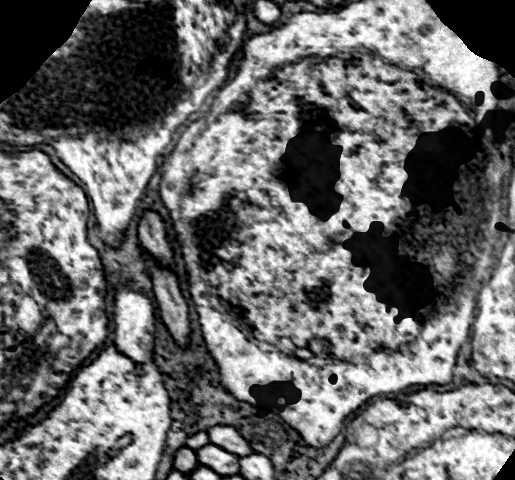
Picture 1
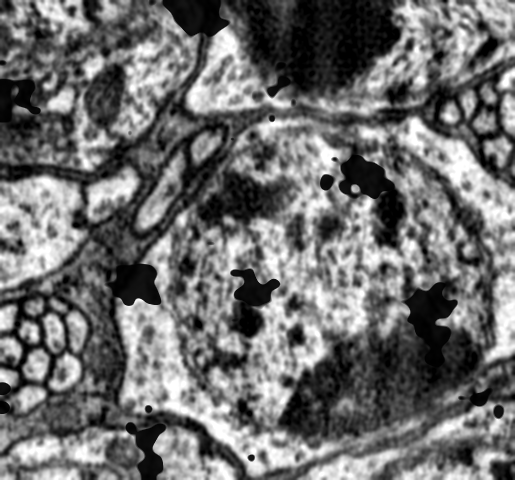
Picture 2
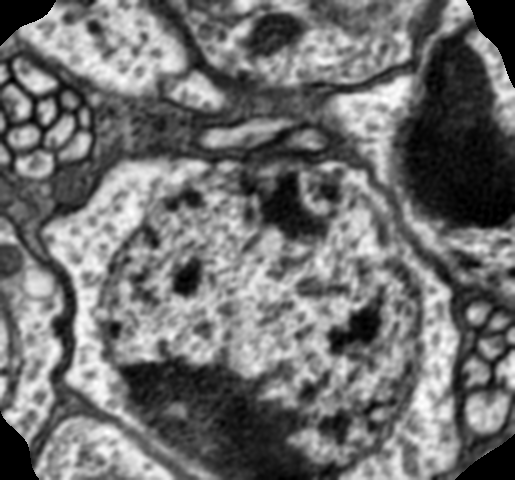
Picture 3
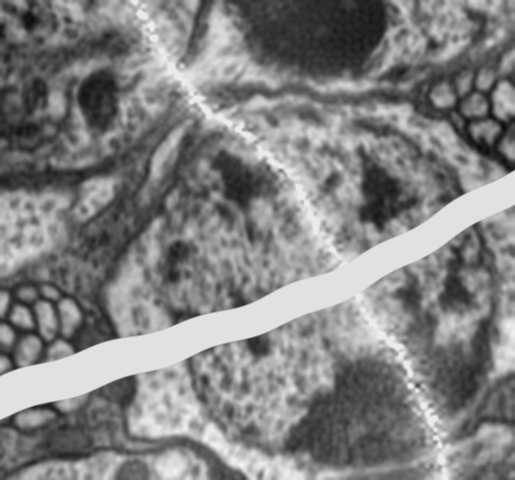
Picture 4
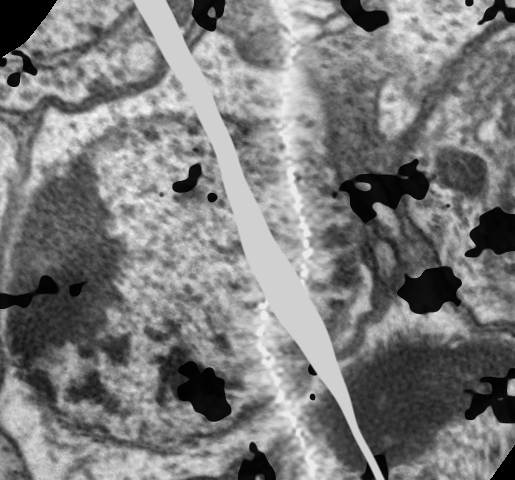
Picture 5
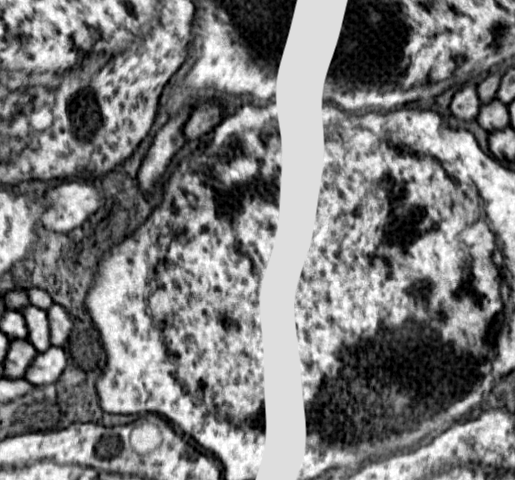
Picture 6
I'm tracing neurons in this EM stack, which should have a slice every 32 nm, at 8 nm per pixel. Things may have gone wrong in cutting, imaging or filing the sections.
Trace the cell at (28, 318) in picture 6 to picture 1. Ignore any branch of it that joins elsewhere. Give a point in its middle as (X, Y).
(221, 461)

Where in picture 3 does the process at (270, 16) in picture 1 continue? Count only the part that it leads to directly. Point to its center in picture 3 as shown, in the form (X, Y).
(475, 315)

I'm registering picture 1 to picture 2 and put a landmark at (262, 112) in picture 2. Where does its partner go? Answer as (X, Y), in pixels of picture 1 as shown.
(156, 162)

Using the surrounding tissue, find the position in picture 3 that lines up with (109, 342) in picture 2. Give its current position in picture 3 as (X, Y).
(86, 184)

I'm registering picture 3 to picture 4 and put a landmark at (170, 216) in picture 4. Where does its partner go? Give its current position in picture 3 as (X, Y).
(212, 172)

